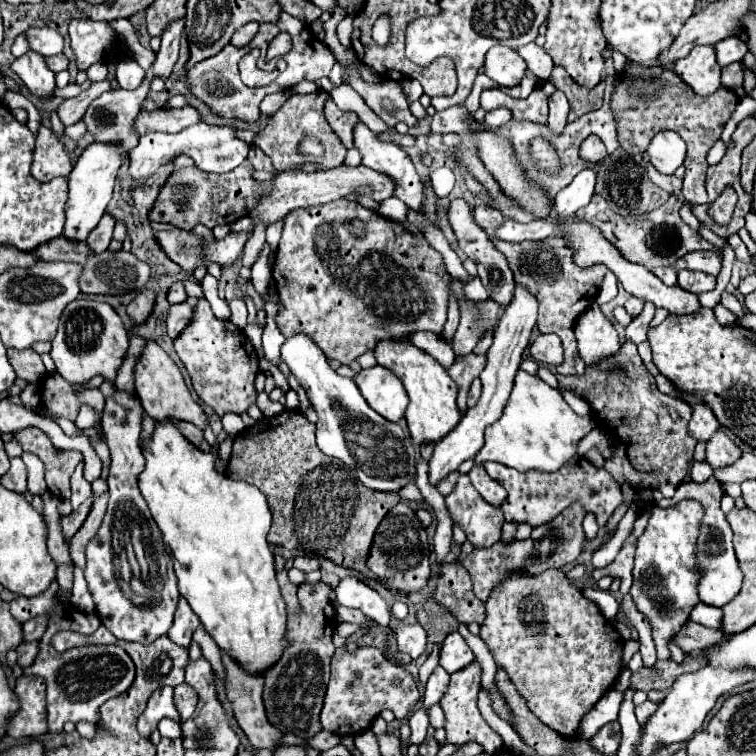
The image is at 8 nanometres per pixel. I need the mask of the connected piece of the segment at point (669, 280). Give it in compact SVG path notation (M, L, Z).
M667 266L667 268L653 268L653 274L659 280L663 280L667 286L675 286L677 284L677 272L671 266Z

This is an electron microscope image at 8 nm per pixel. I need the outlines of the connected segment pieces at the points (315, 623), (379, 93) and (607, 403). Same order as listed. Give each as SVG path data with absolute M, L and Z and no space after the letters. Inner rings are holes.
M325 582L317 584L301 584L297 590L297 598L303 606L301 616L289 616L287 620L287 642L289 646L281 654L281 658L265 670L265 688L263 702L267 710L267 720L279 732L295 734L295 736L313 736L321 730L319 712L323 706L325 688L329 682L329 662L335 652L331 642L335 620L335 606L329 600L333 588Z
M357 66L349 74L349 84L353 90L361 94L367 106L379 116L388 126L395 127L398 122L405 122L411 129L415 126L415 116L407 106L407 98L401 92L401 84L395 80L383 80L381 84L365 84L359 74Z
M623 342L619 352L605 358L601 364L587 366L583 376L557 374L557 382L561 388L571 390L575 396L583 398L589 404L591 416L595 416L597 426L609 432L613 456L605 460L603 468L615 478L615 482L619 482L621 486L627 482L633 490L639 490L639 492L645 492L645 490L661 492L665 498L671 498L675 494L675 488L689 474L689 464L693 462L695 444L697 444L697 440L687 430L687 422L691 416L691 404L681 398L673 398L673 396L659 392L655 378L645 368L643 360L637 354L637 346L633 342Z

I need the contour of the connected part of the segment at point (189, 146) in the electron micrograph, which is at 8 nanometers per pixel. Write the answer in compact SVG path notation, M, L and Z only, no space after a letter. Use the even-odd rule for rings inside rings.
M193 124L177 134L167 132L147 132L139 138L139 144L129 152L129 174L135 182L147 182L161 166L165 166L175 156L187 154L195 160L195 166L205 172L229 172L239 166L247 158L249 146L241 138L237 138L235 126L211 126L211 124Z

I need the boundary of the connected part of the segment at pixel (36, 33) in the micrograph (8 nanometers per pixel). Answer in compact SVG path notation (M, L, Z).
M29 28L29 48L43 56L55 56L63 52L63 36L51 28Z

